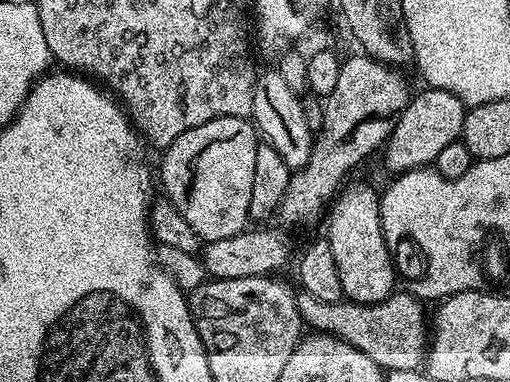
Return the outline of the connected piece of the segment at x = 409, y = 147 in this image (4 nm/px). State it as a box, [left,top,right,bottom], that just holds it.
[383,88,465,175]

